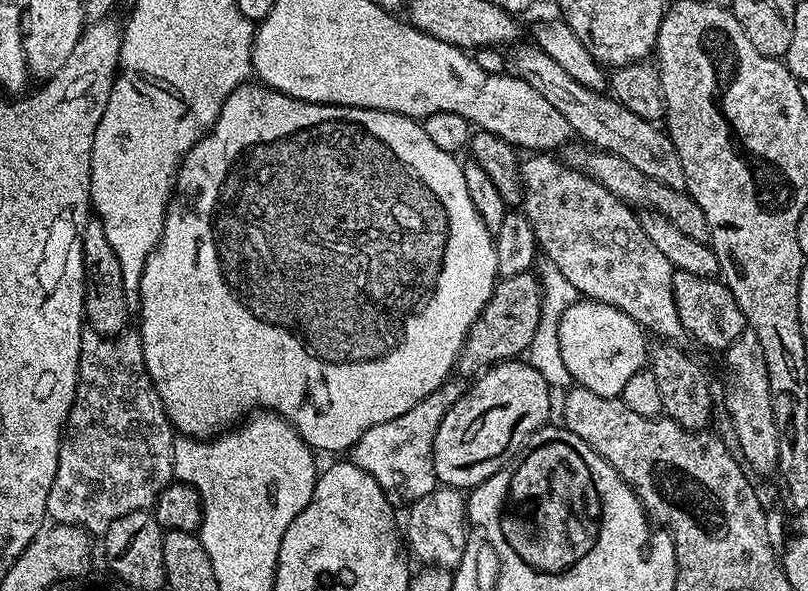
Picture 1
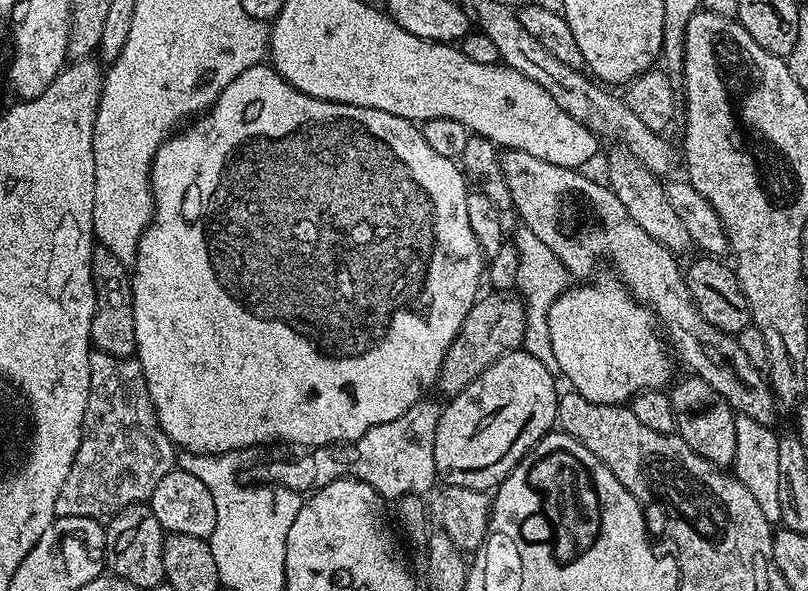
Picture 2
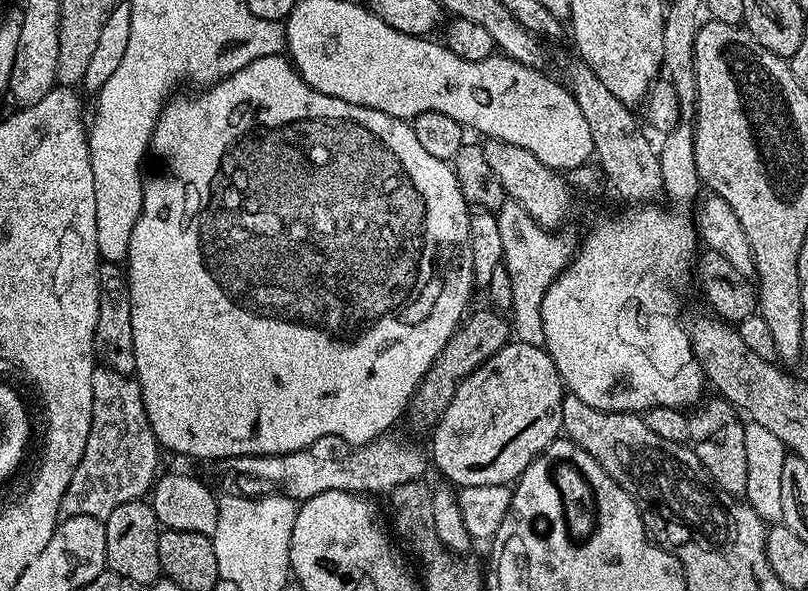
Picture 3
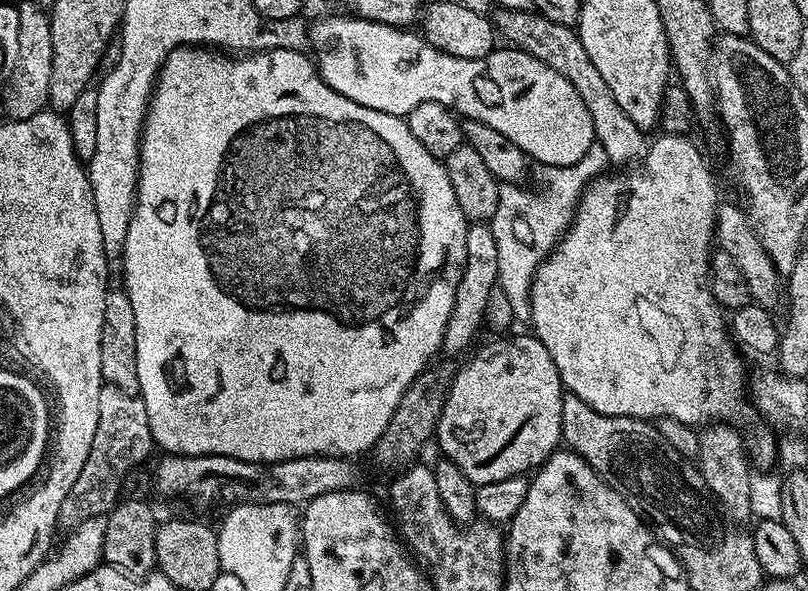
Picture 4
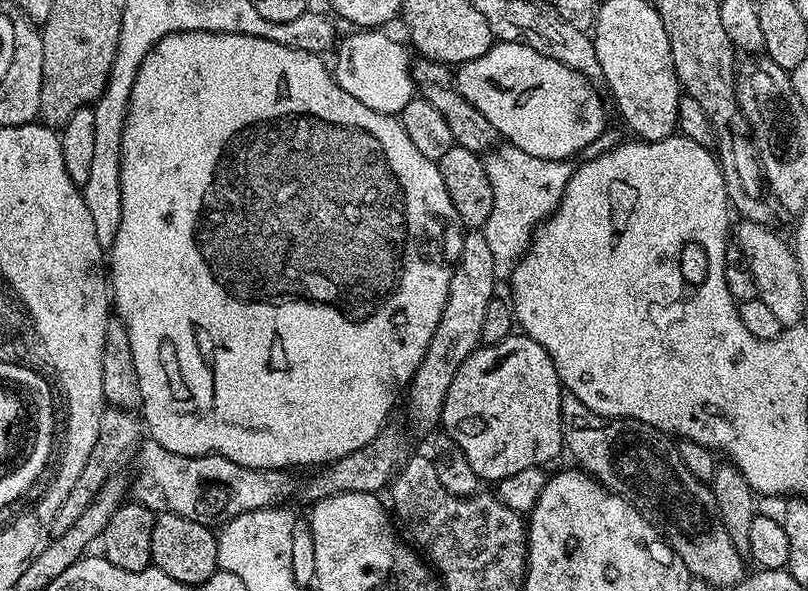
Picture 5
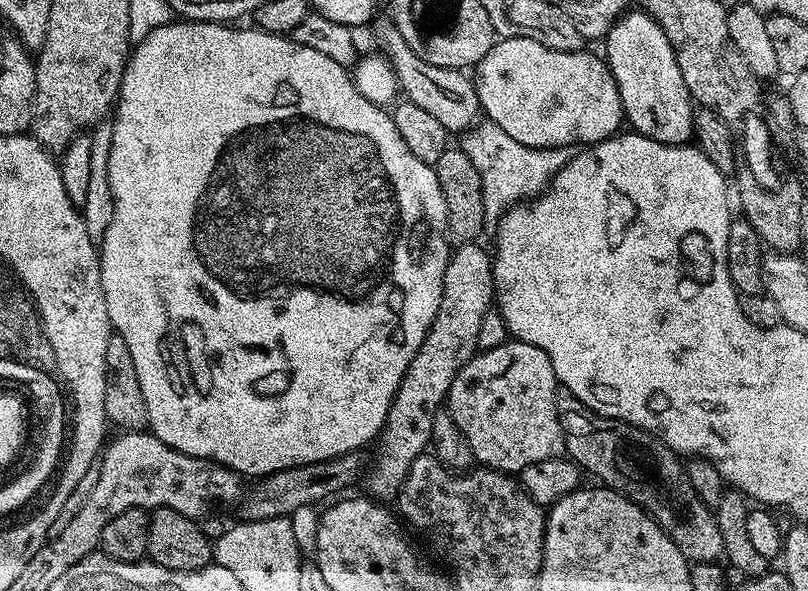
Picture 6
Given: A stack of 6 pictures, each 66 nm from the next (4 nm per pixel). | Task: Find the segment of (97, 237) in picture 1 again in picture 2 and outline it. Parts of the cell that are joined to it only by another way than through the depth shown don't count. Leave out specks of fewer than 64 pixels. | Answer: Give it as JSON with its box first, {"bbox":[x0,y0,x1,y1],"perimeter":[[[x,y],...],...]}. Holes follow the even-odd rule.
{"bbox":[90,246,135,358],"perimeter":[[[96,246],[90,258],[90,274],[96,287],[94,318],[90,322],[93,349],[114,354],[118,358],[135,357],[134,302],[129,265],[122,263],[116,254],[110,254],[110,250]]]}

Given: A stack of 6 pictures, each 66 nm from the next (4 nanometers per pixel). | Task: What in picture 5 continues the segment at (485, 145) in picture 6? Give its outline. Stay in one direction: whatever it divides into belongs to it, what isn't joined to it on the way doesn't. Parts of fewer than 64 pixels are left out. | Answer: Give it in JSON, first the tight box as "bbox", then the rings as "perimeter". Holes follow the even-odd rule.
{"bbox":[482,142,574,282],"perimeter":[[[504,142],[483,157],[486,178],[494,190],[494,210],[486,218],[482,229],[486,242],[490,242],[490,255],[494,258],[494,274],[497,281],[508,282],[516,264],[528,251],[532,234],[560,205],[562,194],[574,171],[572,160],[547,160],[534,158],[526,150],[518,150]]]}

